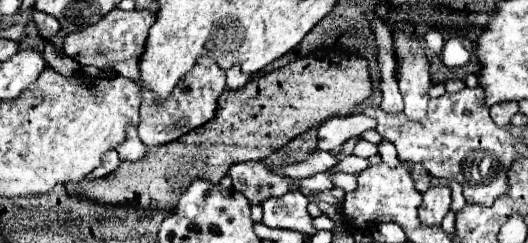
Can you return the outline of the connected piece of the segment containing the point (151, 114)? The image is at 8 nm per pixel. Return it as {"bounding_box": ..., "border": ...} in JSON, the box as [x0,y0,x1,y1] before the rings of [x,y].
{"bounding_box":[138,58,226,146],"border":[[[200,58],[196,66],[176,84],[172,96],[160,104],[150,92],[144,94],[144,104],[142,104],[142,122],[138,126],[140,130],[140,140],[146,146],[160,146],[174,142],[176,138],[188,134],[190,130],[206,124],[216,110],[216,98],[224,92],[226,88],[226,72],[218,68],[214,60]]]}

